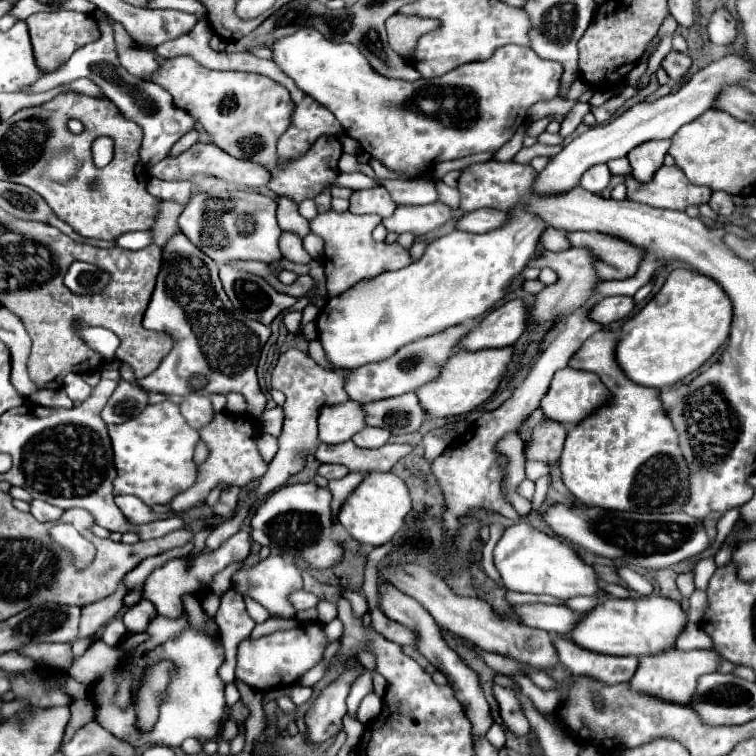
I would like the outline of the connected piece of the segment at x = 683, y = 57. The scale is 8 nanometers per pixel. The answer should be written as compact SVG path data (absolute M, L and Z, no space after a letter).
M670 51L670 53L664 57L662 67L666 69L666 73L670 75L672 81L680 83L680 81L686 77L686 73L690 71L690 67L692 67L692 59L690 59L686 53Z

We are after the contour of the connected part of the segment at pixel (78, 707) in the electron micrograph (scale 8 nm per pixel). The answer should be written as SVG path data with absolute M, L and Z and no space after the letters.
M90 699L76 700L71 704L70 721L68 721L68 727L65 729L62 745L68 743L80 727L84 727L88 721L92 721L92 711L94 711L94 705Z

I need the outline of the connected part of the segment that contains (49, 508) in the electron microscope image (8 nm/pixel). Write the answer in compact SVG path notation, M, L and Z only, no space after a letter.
M34 499L30 505L32 505L30 513L32 513L38 521L42 521L42 523L48 523L48 521L58 521L58 519L60 519L60 515L64 513L62 509L54 507L54 505L46 503L46 501L38 501L38 499Z

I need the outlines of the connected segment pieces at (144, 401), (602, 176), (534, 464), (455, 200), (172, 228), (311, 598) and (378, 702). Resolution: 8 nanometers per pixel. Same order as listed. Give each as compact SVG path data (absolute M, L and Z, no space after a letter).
M120 379L118 387L114 389L112 397L108 399L102 411L102 419L106 423L122 423L130 417L136 417L148 405L148 395L150 393L142 389L138 383L128 383Z
M594 165L590 167L590 171L584 173L584 177L580 179L580 185L586 189L586 191L592 191L592 193L598 193L598 191L604 191L610 183L610 171L606 165Z
M526 461L529 479L536 481L543 476L549 475L548 465L542 465L542 461Z
M436 179L434 183L436 183L438 199L440 199L442 203L450 205L452 209L458 209L458 207L460 207L460 193L458 193L458 189L454 189L454 187L448 187L448 185L446 185L444 181L440 181L440 179Z
M164 201L158 209L156 215L156 245L164 247L166 241L170 241L170 237L174 237L174 233L178 233L178 225L176 219L182 213L184 205L176 203L176 201Z
M300 589L300 591L294 591L290 593L290 605L296 609L296 611L302 611L302 609L310 609L318 603L318 597Z
M370 693L362 699L362 703L358 707L358 713L356 713L356 719L362 725L368 725L380 715L380 711L382 711L382 697L378 697L376 693Z

